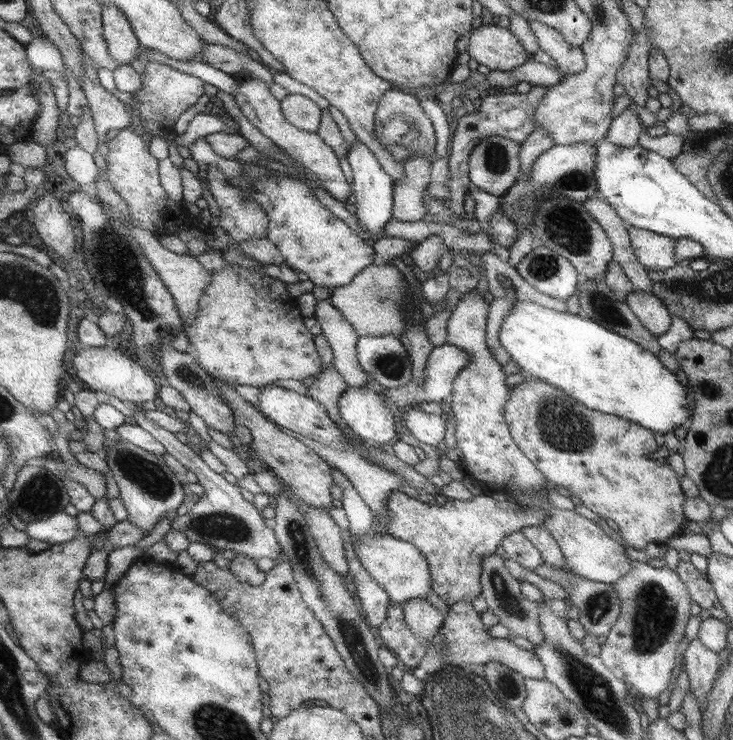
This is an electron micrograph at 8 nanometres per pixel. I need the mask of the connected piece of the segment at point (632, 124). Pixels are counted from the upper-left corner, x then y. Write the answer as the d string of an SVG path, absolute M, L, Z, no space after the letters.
M625 108L622 113L613 118L613 124L606 133L606 140L622 148L632 148L640 140L642 120L638 110Z

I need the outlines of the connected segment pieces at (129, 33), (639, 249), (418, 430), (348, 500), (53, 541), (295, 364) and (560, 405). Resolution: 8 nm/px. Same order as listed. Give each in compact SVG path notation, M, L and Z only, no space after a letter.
M116 5L104 6L101 15L104 18L104 37L109 43L110 54L118 61L118 66L132 64L141 44L128 19Z
M627 226L627 232L636 259L648 271L664 271L674 269L676 255L674 255L675 240L655 234L650 230L640 230Z
M414 406L406 412L404 420L407 429L422 443L437 447L444 440L448 421L440 415L428 413Z
M332 467L331 474L334 483L344 492L341 501L342 509L344 509L349 520L348 531L354 540L358 540L358 538L362 538L364 534L371 532L373 512L368 504L362 500L362 497L356 493L350 480L348 480L340 470Z
M64 511L28 523L25 531L30 539L42 540L42 542L47 542L51 546L72 540L78 532L81 532L81 530L77 518L72 518Z
M238 264L226 266L223 270L211 272L211 282L206 286L200 303L198 313L190 325L185 326L191 351L197 362L209 373L219 380L232 386L256 386L265 388L275 380L293 378L304 380L310 376L317 376L323 371L322 360L314 347L314 336L306 330L304 318L294 304L278 302L278 300L266 300L260 298L258 290L254 288L254 280L266 278L262 274L253 274L253 270L243 268Z
M526 375L526 381L510 390L509 402L505 405L505 418L514 442L542 470L546 480L568 489L571 496L580 498L584 506L601 518L614 520L620 530L618 534L630 548L643 550L652 542L664 543L678 530L682 530L686 522L682 512L686 496L680 488L680 480L668 464L668 458L650 458L650 454L659 447L654 431L618 415L590 410L564 390L529 375Z

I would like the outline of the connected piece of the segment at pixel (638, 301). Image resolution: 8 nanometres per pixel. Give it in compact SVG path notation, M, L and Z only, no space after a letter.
M634 290L626 296L625 303L638 317L642 326L646 330L650 330L656 338L660 338L665 332L668 332L671 314L656 295Z

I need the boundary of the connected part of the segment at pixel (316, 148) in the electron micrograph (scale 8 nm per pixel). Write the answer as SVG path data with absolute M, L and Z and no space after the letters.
M234 74L232 77L236 79L236 92L232 95L240 108L240 112L285 154L288 154L308 170L312 170L333 199L345 204L350 196L351 188L344 172L340 169L338 155L332 151L332 147L328 146L317 132L302 131L290 123L281 109L281 101L272 96L270 87L264 80L258 80L254 76L247 78L238 74Z

